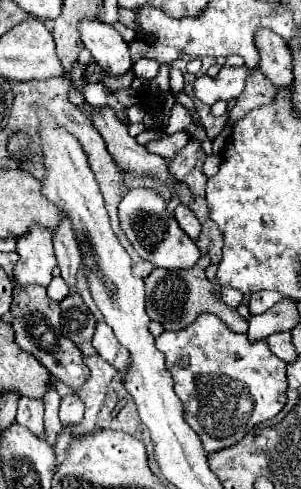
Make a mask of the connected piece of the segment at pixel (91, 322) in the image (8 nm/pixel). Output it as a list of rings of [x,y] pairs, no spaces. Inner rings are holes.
[[[68,294],[60,302],[60,324],[62,324],[62,334],[72,340],[84,356],[94,356],[96,350],[92,348],[92,336],[96,328],[96,320],[88,306],[82,302],[80,294]]]

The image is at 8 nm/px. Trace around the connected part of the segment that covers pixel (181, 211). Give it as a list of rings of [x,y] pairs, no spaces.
[[[178,204],[176,210],[174,210],[174,216],[176,216],[176,220],[180,222],[182,230],[184,230],[192,240],[196,240],[196,238],[200,236],[200,222],[198,222],[198,218],[194,216],[194,212],[192,212],[188,206]]]

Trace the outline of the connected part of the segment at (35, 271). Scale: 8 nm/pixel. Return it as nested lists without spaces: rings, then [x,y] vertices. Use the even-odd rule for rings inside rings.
[[[32,224],[30,230],[18,238],[16,252],[20,254],[20,260],[14,268],[16,284],[48,286],[56,266],[52,232],[40,224]]]

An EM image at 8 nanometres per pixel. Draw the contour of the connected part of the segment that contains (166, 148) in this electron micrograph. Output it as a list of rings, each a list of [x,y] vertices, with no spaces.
[[[176,132],[176,134],[172,134],[172,136],[162,134],[160,140],[148,142],[146,148],[148,148],[150,152],[166,158],[166,160],[172,160],[172,156],[176,156],[176,152],[178,152],[180,148],[184,148],[184,146],[188,144],[188,140],[190,140],[190,138],[188,138],[186,132]]]

